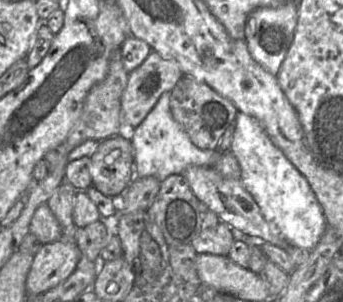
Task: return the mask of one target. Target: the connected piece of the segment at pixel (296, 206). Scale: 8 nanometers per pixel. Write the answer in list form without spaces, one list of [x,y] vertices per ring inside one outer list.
[[[237,112],[230,150],[239,163],[242,184],[270,227],[289,245],[313,249],[327,227],[322,208],[306,178],[273,144],[255,118]]]

